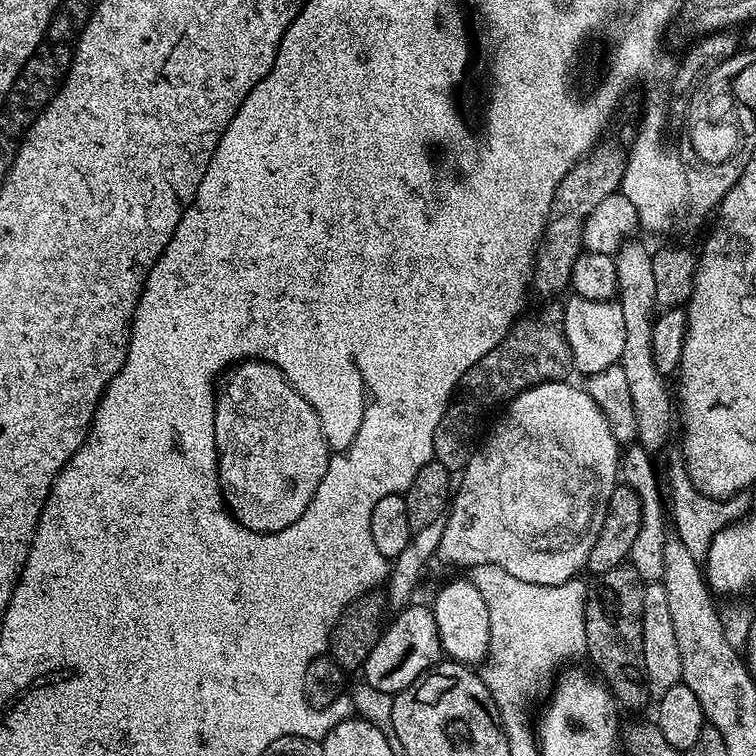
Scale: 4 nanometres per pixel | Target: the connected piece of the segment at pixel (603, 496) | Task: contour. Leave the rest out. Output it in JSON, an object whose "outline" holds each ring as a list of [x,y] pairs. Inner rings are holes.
{"outline":[[[564,380],[546,381],[544,384],[536,384],[517,393],[506,404],[500,421],[492,428],[492,433],[484,440],[480,449],[473,451],[468,458],[468,465],[464,467],[462,475],[454,488],[454,495],[450,500],[450,507],[446,515],[446,531],[442,534],[442,542],[438,542],[438,550],[435,555],[442,558],[448,564],[457,564],[464,570],[471,570],[479,564],[493,564],[502,566],[506,574],[514,574],[514,578],[522,578],[522,582],[534,582],[538,586],[558,586],[562,582],[573,579],[579,568],[583,569],[588,563],[590,550],[594,550],[594,542],[598,542],[598,534],[604,525],[604,519],[610,515],[612,503],[612,491],[617,486],[620,470],[621,445],[616,443],[614,434],[610,430],[608,420],[602,414],[602,410],[590,398],[590,394],[583,387],[575,388]]]}

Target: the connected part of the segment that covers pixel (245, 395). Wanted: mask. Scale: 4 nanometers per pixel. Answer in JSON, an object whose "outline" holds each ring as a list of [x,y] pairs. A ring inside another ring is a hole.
{"outline":[[[252,358],[237,363],[227,375],[223,377],[224,385],[221,383],[216,393],[212,431],[214,455],[220,470],[219,491],[224,492],[223,503],[231,519],[238,521],[243,528],[252,532],[280,532],[302,518],[326,474],[330,453],[324,427],[315,406],[306,402],[306,398],[298,394],[296,387],[284,377],[282,370],[268,361]]]}

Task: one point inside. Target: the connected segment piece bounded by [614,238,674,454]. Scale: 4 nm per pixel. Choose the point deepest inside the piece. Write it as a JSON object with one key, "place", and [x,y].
{"place":[648,386]}

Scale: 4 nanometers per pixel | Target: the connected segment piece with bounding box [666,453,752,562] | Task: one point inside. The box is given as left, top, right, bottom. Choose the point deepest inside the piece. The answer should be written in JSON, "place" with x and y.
{"place":[697,517]}

